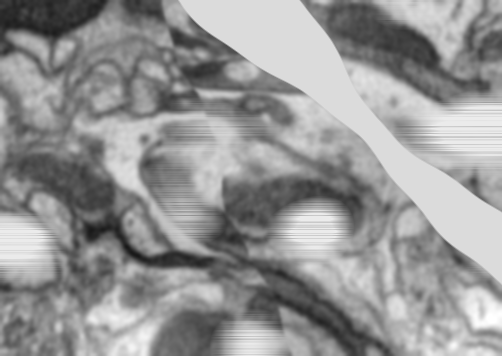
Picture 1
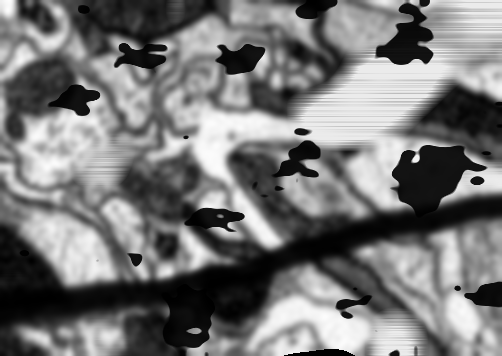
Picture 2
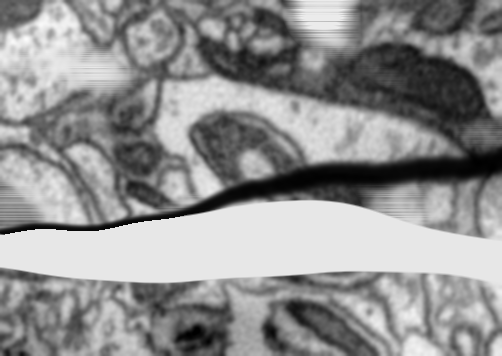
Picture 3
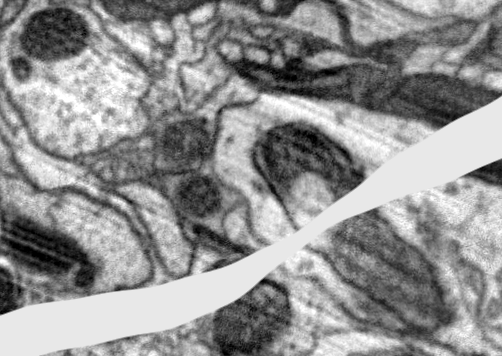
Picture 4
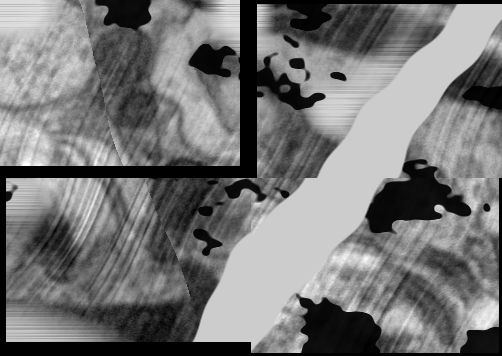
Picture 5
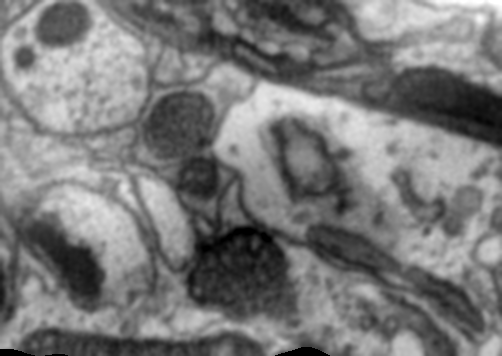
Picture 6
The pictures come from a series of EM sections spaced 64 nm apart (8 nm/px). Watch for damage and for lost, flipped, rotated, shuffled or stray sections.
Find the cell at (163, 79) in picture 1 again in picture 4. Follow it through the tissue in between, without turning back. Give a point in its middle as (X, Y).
(255, 55)

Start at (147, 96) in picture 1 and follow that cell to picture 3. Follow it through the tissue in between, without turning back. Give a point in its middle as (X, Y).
(191, 59)

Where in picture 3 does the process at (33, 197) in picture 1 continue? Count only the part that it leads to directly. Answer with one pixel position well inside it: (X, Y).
(97, 172)

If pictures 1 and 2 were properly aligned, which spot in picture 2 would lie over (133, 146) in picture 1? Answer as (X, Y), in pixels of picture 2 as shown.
(222, 138)

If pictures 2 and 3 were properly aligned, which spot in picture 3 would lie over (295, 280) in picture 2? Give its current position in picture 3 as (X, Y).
(257, 328)

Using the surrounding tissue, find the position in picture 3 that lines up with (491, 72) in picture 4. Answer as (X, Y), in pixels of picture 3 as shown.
(441, 41)

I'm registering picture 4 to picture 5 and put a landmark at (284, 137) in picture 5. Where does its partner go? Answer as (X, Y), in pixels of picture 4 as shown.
(349, 238)

